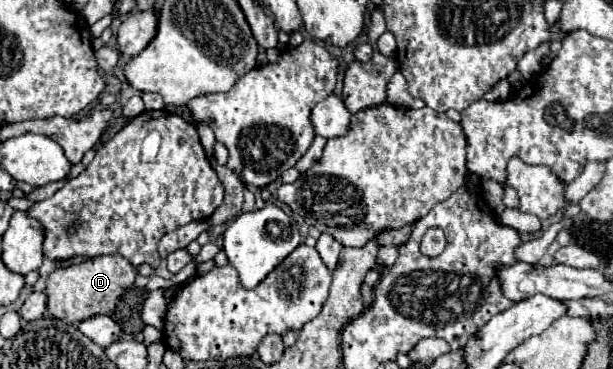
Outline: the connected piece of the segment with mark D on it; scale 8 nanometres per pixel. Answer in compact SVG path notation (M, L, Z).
M121 254L97 256L81 264L59 268L47 278L47 290L45 290L49 298L47 310L51 316L69 324L81 322L95 314L111 314L121 294L133 286L135 276L137 276L135 268Z

